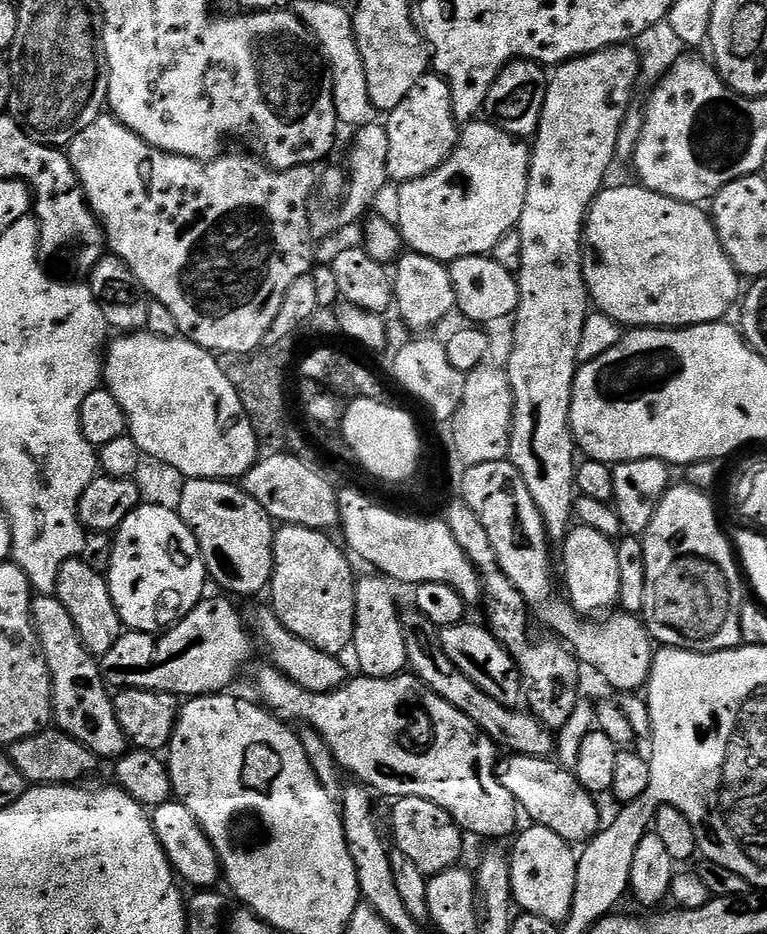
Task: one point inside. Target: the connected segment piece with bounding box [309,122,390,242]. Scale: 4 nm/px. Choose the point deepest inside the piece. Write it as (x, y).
(367, 174)

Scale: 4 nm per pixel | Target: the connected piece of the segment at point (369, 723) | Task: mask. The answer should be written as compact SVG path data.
M265 666L256 676L256 692L260 695L259 703L272 715L285 722L301 720L301 725L318 730L318 734L326 738L326 746L330 746L341 769L369 789L391 798L426 798L434 802L434 806L450 813L452 821L465 833L489 836L492 840L499 836L511 837L517 831L518 805L510 790L506 790L500 781L496 760L498 745L478 726L474 726L466 714L434 694L434 690L417 680L415 675L370 678L360 674L357 677L357 680L356 677L349 679L348 683L332 692L311 692L302 690L302 686L289 680L277 668Z

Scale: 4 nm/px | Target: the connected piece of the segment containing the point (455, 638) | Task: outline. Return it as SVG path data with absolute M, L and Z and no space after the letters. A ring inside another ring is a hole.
M465 622L442 628L440 629L440 641L442 650L446 650L450 662L454 662L454 666L458 670L462 670L462 674L466 674L466 678L470 678L470 682L474 682L474 686L478 686L483 692L490 694L490 698L494 698L494 702L502 702L502 706L521 707L524 700L524 686L520 682L520 672L516 668L516 662L483 623Z

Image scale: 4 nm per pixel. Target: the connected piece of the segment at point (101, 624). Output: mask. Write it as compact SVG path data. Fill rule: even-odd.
M77 558L66 562L62 570L58 570L58 586L56 595L66 606L70 618L74 618L74 626L78 626L78 634L86 646L86 650L99 658L106 655L118 642L118 638L124 635L126 629L120 621L118 610L114 606L114 598L110 598L110 586L105 573L98 570L90 570L83 558Z

